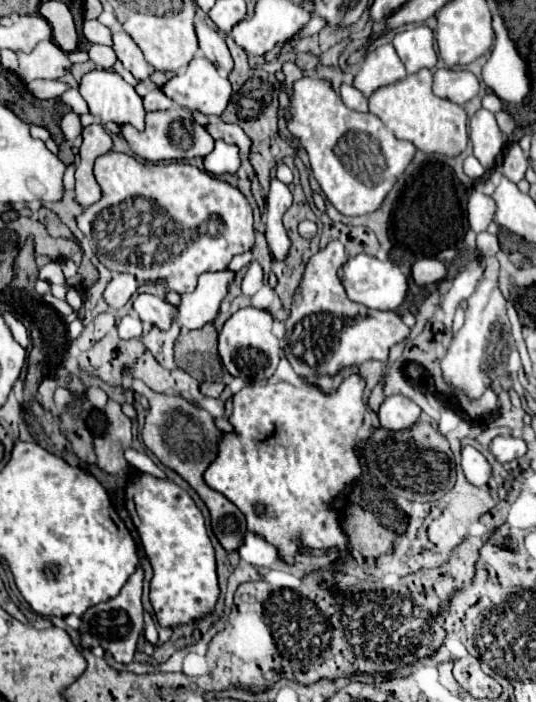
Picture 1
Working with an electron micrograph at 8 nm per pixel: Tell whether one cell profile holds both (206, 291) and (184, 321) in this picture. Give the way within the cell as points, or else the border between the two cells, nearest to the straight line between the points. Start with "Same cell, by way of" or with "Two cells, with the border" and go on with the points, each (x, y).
Same cell, by way of (194, 306)

